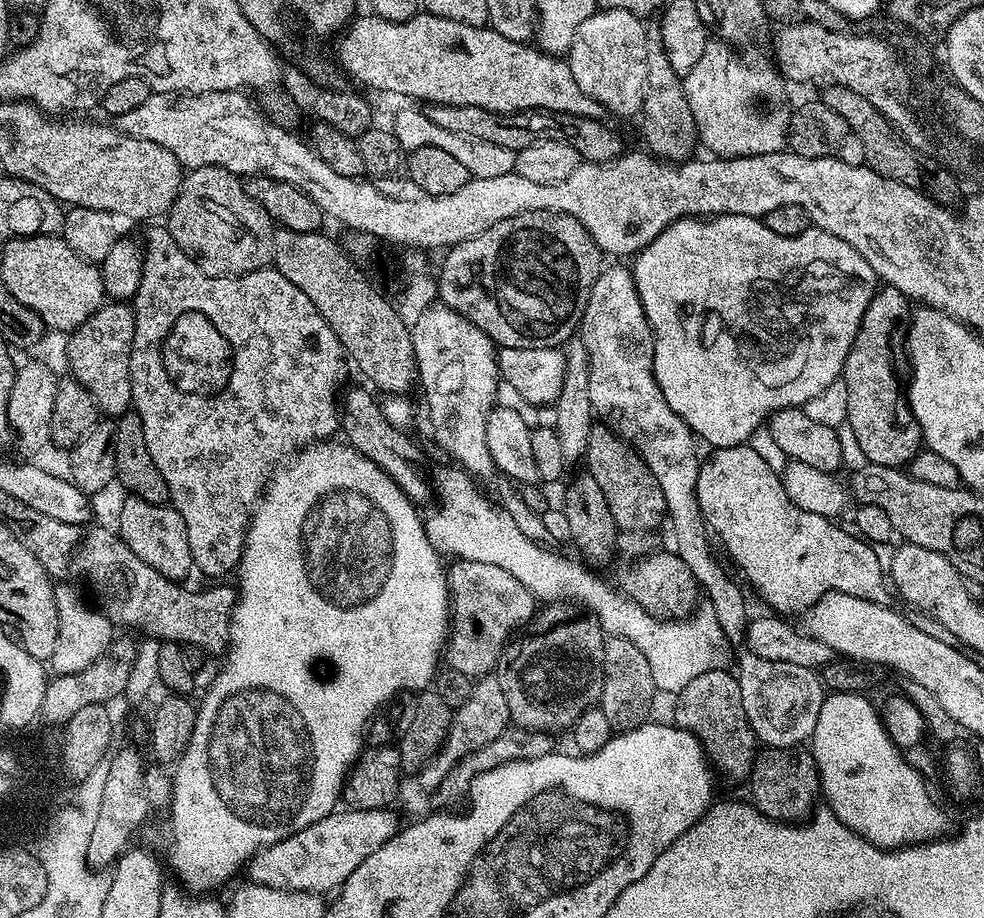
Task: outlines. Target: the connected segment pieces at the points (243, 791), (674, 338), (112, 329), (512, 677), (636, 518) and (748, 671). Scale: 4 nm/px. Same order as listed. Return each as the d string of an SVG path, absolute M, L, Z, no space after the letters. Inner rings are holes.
M317 442L310 444L306 448L300 449L295 456L291 457L268 481L263 496L260 497L254 511L248 521L248 536L244 539L244 553L240 559L238 577L238 595L236 597L236 609L232 611L232 629L230 630L231 644L228 646L226 659L223 661L224 669L216 676L216 681L208 688L208 693L204 696L204 701L198 704L196 709L196 721L194 722L194 734L190 736L190 742L186 750L181 754L179 760L174 765L171 773L172 798L167 805L168 811L168 864L176 871L175 879L183 884L185 888L196 894L208 894L212 888L220 888L236 871L243 869L248 861L256 855L262 848L269 848L274 842L282 842L290 838L290 834L298 834L298 830L306 830L306 826L314 826L322 818L326 818L330 813L337 811L338 801L344 791L344 781L348 779L348 773L356 759L360 757L362 749L366 744L366 729L370 721L377 715L376 712L395 692L404 692L407 688L424 690L435 681L436 673L442 664L442 653L446 647L448 633L450 631L450 593L448 591L448 573L446 564L443 564L442 556L436 548L431 545L430 538L427 537L427 530L424 528L424 521L421 513L416 513L417 505L413 503L406 494L395 484L394 481L382 472L378 465L372 460L367 460L362 455L357 455L355 449L349 447L347 443L332 444L336 442ZM376 480L380 483L380 492L376 492Z
M713 216L675 220L654 242L637 252L630 264L630 271L638 298L644 307L648 325L652 327L652 373L662 390L665 402L682 418L688 429L713 449L749 443L752 431L761 427L772 413L783 408L799 408L810 398L815 398L830 382L841 379L844 363L854 346L862 314L878 287L876 271L842 238L821 228L810 226L802 234L783 236L774 234L763 219L755 216Z
M105 302L68 336L67 371L71 379L90 390L101 413L108 418L119 418L132 408L130 354L135 329L136 310L131 303Z
M582 615L577 620L552 624L545 632L533 636L517 635L504 645L494 674L502 686L502 694L506 694L508 715L515 727L557 734L563 728L571 729L584 711L599 705L604 685L606 635L597 620ZM520 652L528 652L521 668Z
M600 422L593 423L588 435L586 453L586 471L592 475L594 482L606 498L606 506L610 506L610 514L614 514L617 529L628 532L652 532L660 523L665 523L668 507L662 494L662 486L658 486L658 478L648 469L647 463L640 460Z
M749 652L743 654L738 664L737 680L742 708L757 741L768 748L794 748L802 741L809 741L826 695L819 675L808 667L766 660Z

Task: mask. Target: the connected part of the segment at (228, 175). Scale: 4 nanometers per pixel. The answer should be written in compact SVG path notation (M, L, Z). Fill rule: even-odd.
M222 166L191 169L184 177L178 198L168 209L166 219L167 230L174 242L178 242L181 250L208 276L245 276L247 272L267 268L273 263L277 225L273 224L270 214L246 194L244 180Z

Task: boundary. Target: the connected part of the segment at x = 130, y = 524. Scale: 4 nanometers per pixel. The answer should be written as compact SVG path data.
M128 494L123 497L124 505L120 508L120 528L118 534L146 562L146 566L154 566L158 574L168 580L184 582L188 571L193 571L194 565L190 554L190 542L186 538L186 522L182 522L182 514L168 504L146 502L142 498Z

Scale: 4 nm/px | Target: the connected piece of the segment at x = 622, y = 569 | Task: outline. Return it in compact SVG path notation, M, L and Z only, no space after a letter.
M675 551L652 552L629 565L624 562L616 568L615 585L619 591L640 604L653 617L681 619L689 616L699 605L700 587L693 571Z

